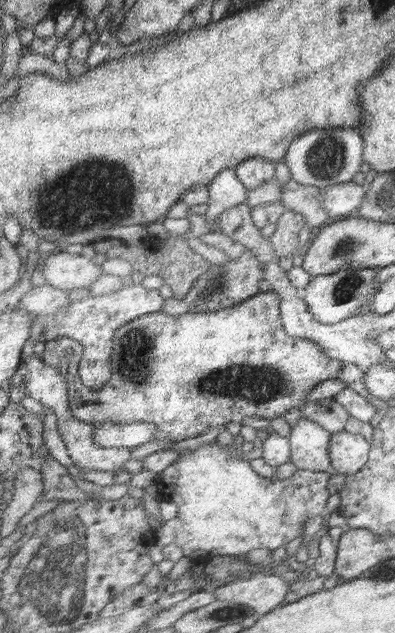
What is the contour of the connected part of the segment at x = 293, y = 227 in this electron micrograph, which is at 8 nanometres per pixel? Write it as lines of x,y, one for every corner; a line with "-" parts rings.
291,209
283,213
275,231
269,236
275,247
276,258
293,257
304,252
299,246
299,232
305,225
303,214

